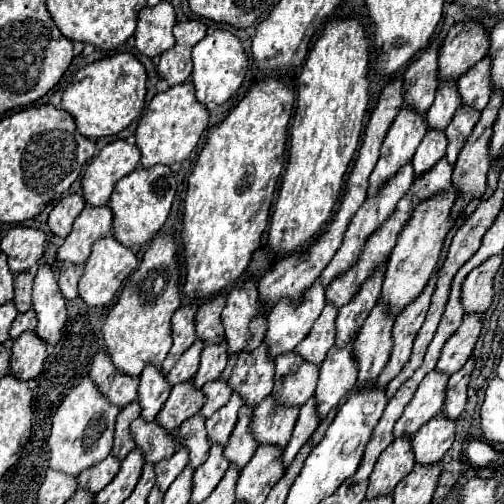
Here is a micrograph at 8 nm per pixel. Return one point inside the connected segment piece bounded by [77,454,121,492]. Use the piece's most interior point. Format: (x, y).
(94, 479)

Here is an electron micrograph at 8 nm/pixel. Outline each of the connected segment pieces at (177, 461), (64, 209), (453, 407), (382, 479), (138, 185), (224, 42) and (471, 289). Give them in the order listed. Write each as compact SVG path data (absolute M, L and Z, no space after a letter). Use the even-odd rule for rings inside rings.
M181 446L169 460L161 460L161 464L157 464L157 486L163 488L163 492L169 488L169 484L181 474L181 470L189 464L187 460L187 452L185 446Z
M71 194L67 198L63 198L49 214L49 228L55 236L65 238L71 232L71 226L75 222L75 218L81 214L81 210L85 208L85 200L81 194Z
M471 356L465 366L451 374L449 378L449 388L447 388L447 400L443 406L443 414L449 418L459 418L459 414L463 412L465 404L467 404L467 384L469 384L469 376L475 368L475 356Z
M401 436L401 440L393 440L391 446L379 456L375 464L375 470L369 478L367 498L391 494L393 488L399 484L399 480L405 478L413 466L415 460L411 440L405 440L405 436Z
M153 166L153 168L137 168L125 178L121 178L113 194L109 198L109 208L113 212L113 236L117 242L121 242L127 248L141 246L149 242L159 228L165 224L167 214L173 204L175 196L175 176L171 174L169 166Z
M215 30L207 34L195 48L193 48L193 74L191 82L195 86L195 98L201 104L223 104L227 102L241 86L245 72L247 72L247 56L239 38L235 38L227 30Z
M503 254L491 256L481 266L469 272L463 284L463 306L465 312L483 314L493 302L493 280L503 262Z

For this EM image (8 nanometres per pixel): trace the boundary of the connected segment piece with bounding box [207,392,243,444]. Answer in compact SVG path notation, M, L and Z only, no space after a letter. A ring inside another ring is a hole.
M237 392L229 398L229 402L225 406L221 406L209 420L207 420L207 432L209 432L209 440L217 442L217 444L227 444L235 422L237 422L237 412L243 406L241 396L237 396Z

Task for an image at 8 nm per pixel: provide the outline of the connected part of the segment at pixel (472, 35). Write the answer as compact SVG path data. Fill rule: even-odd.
M469 20L455 24L443 40L439 52L439 78L457 80L485 56L489 34L481 22Z

